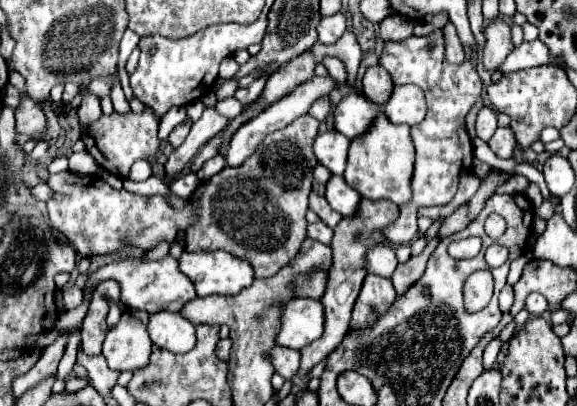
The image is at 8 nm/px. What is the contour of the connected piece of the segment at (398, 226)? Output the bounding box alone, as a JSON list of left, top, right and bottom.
[380,29,482,246]

